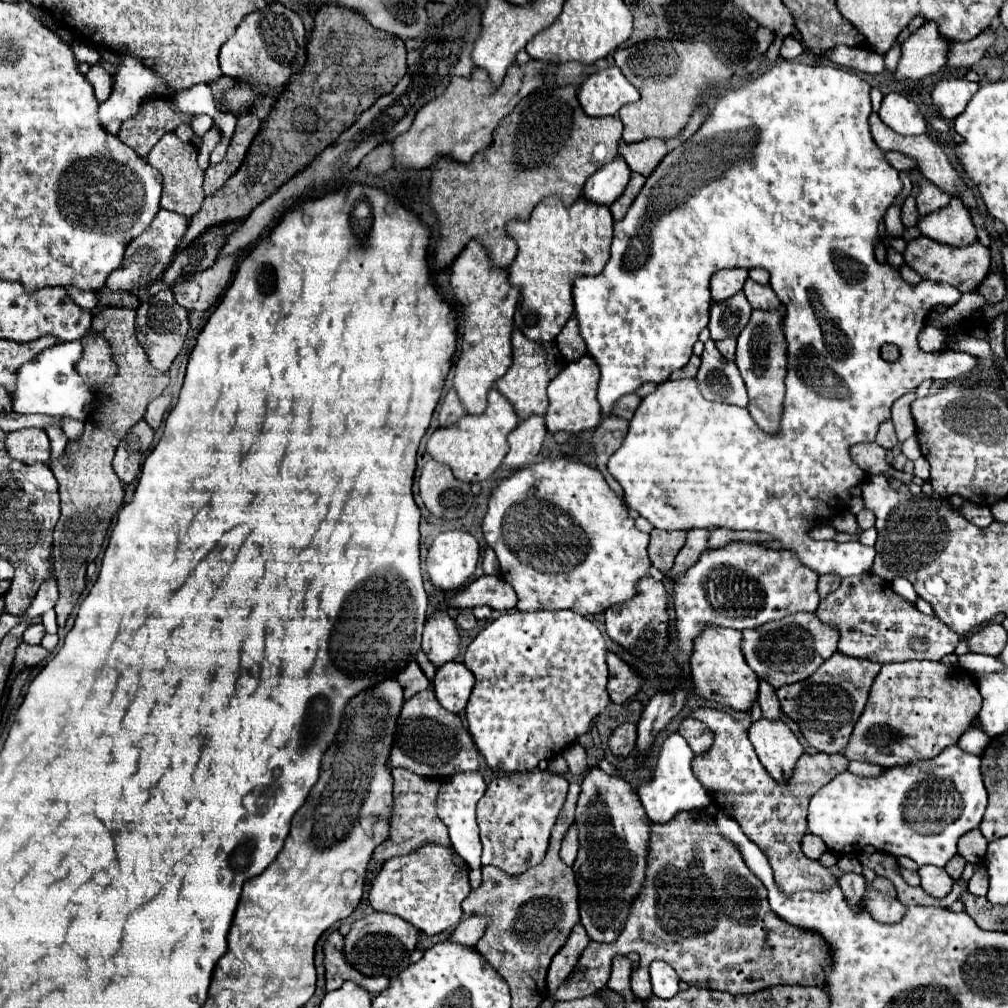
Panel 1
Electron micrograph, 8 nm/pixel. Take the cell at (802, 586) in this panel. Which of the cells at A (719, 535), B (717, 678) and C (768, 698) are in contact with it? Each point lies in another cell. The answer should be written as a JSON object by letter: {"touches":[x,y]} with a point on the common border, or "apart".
{"A":{"touches":[733,542]},"B":{"touches":[704,627]},"C":"apart"}

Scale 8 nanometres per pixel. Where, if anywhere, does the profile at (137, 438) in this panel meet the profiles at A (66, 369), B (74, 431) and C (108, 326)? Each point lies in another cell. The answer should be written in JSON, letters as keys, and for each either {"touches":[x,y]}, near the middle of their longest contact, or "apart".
{"A":"apart","B":"apart","C":{"touches":[115,451]}}

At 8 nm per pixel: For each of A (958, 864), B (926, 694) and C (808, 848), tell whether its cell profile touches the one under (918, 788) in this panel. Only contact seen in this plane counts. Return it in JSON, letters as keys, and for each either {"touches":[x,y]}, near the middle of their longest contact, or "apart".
{"A":{"touches":[949,860]},"B":{"touches":[922,760]},"C":{"touches":[819,838]}}

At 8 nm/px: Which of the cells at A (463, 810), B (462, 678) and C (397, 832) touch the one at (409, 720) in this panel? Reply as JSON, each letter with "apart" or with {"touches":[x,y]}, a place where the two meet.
{"A":{"touches":[463,772]},"B":{"touches":[441,704]},"C":{"touches":[417,773]}}

